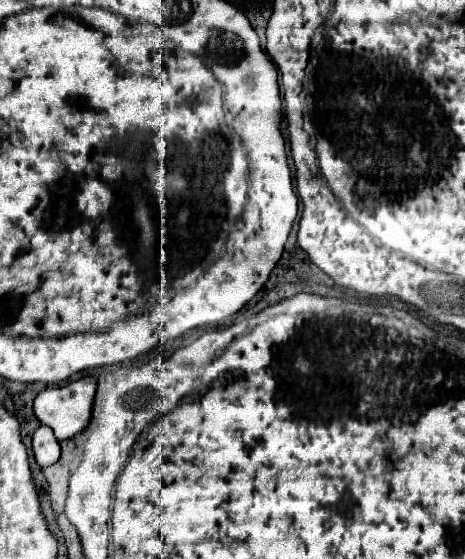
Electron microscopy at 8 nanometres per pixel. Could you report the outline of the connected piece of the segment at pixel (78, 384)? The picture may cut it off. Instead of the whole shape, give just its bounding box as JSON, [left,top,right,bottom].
[33,375,97,441]

